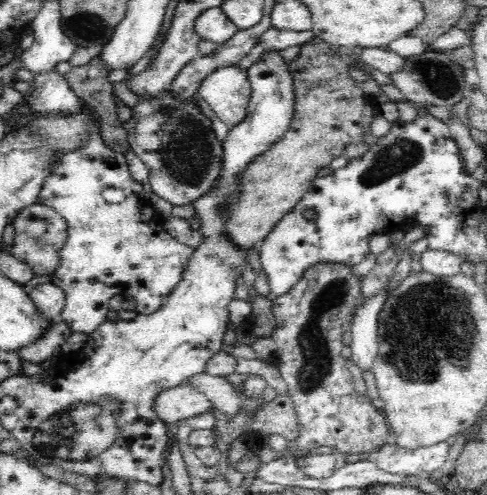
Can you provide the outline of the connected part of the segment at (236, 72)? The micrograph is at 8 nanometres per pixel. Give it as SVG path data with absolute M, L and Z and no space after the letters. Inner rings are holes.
M226 65L213 70L200 85L200 95L228 127L244 121L248 112L251 84L248 71L238 65Z

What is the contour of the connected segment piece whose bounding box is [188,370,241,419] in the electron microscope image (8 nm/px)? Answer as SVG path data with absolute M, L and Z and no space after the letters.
M204 370L197 375L192 375L188 382L192 388L197 388L198 392L207 396L213 406L224 413L226 418L229 419L241 412L239 408L240 395L236 392L233 384L224 377L212 376Z

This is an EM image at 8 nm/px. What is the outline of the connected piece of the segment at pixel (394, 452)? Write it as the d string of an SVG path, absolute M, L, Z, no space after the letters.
M391 439L374 454L372 461L378 468L396 476L416 476L422 472L433 473L443 467L450 447L446 441L438 444L406 449L398 447Z

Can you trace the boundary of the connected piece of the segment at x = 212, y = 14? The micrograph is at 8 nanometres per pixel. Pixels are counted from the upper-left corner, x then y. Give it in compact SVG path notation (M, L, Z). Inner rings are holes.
M212 7L204 10L198 18L194 29L200 36L200 39L210 41L211 43L226 43L238 32L237 26L226 17L226 14L220 7Z

